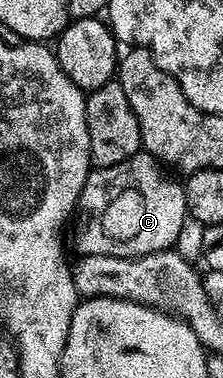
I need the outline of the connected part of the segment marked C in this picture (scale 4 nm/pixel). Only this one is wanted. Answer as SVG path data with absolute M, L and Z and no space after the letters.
M140 150L133 158L129 158L125 162L121 162L117 166L109 166L108 168L95 168L89 175L85 186L79 195L79 203L77 211L73 216L73 228L75 224L75 248L79 256L88 256L89 254L109 254L110 256L144 256L145 254L153 254L154 252L166 252L174 249L175 244L179 240L179 235L183 232L183 223L188 223L189 213L187 211L187 193L184 185L179 184L175 180L170 180L166 176L164 165L160 164L155 157Z

